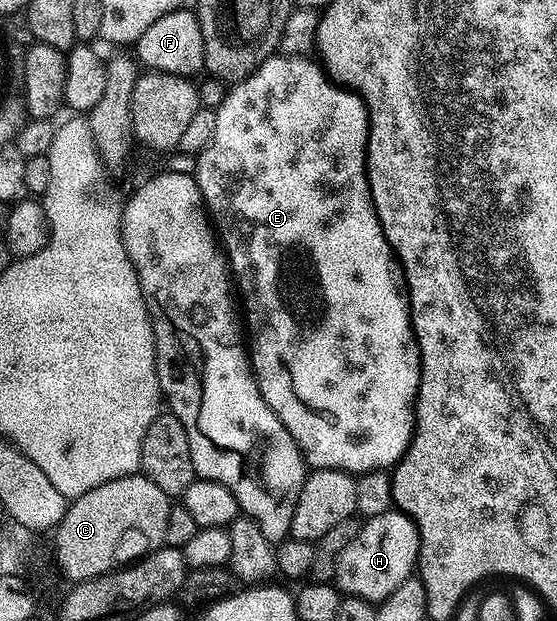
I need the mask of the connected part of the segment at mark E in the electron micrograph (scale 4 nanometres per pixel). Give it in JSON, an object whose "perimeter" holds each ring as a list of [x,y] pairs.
{"perimeter":[[[275,53],[270,59],[263,61],[263,65],[259,65],[255,69],[255,73],[248,75],[241,83],[232,84],[224,92],[224,99],[215,107],[217,116],[213,119],[213,136],[210,137],[209,144],[196,156],[195,178],[201,190],[201,196],[205,199],[205,210],[211,216],[211,222],[216,234],[219,236],[219,242],[224,254],[227,256],[229,269],[232,278],[235,280],[236,290],[239,292],[240,298],[241,295],[245,298],[245,307],[243,303],[243,323],[247,328],[249,362],[253,368],[253,378],[256,379],[259,385],[259,393],[263,397],[263,401],[267,401],[267,405],[275,413],[275,417],[279,417],[279,421],[283,421],[287,433],[291,433],[291,437],[295,437],[295,441],[301,450],[301,456],[305,458],[305,462],[310,468],[339,469],[340,471],[347,471],[350,475],[356,477],[364,473],[364,471],[384,471],[392,468],[401,460],[403,453],[409,447],[410,441],[413,440],[413,412],[417,401],[419,381],[421,380],[421,354],[417,348],[417,339],[413,336],[413,324],[409,318],[406,296],[399,286],[398,276],[397,279],[393,276],[395,256],[389,249],[389,242],[383,233],[381,222],[377,219],[373,198],[369,192],[369,174],[365,172],[365,149],[369,145],[369,112],[366,111],[365,103],[360,95],[332,82],[320,62],[313,60],[312,63],[311,60],[312,58],[303,55]]]}

